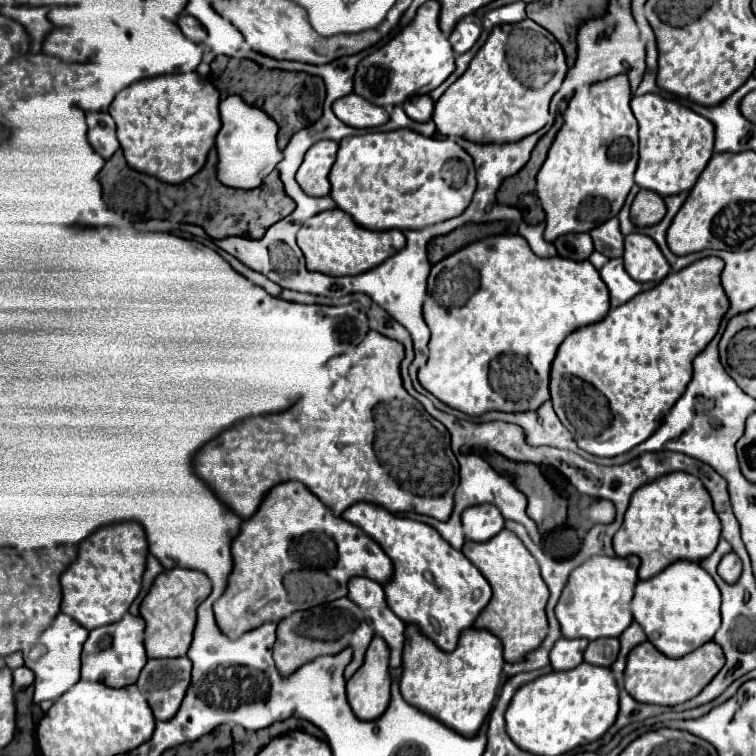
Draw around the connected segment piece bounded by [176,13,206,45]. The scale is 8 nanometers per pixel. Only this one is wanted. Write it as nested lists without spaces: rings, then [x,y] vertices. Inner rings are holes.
[[[182,13],[180,17],[178,17],[178,27],[180,27],[180,31],[190,39],[190,41],[194,41],[194,43],[198,43],[198,45],[204,45],[204,39],[206,39],[206,29],[194,19],[194,17],[188,17],[186,13]]]

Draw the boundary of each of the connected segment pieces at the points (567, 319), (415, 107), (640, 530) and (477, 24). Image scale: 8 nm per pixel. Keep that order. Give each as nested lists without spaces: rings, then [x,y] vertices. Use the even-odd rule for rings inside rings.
[[[520,235],[486,237],[442,259],[430,271],[424,321],[432,331],[432,339],[428,361],[418,371],[418,381],[436,399],[472,417],[488,411],[536,411],[550,401],[550,367],[560,343],[568,333],[602,321],[608,311],[608,287],[590,261],[536,257]],[[526,361],[534,373],[526,373]]]
[[[420,95],[420,97],[412,97],[408,99],[404,105],[404,111],[410,119],[418,121],[418,123],[426,123],[432,119],[434,113],[434,101],[428,95]]]
[[[676,471],[640,487],[632,495],[624,525],[614,535],[614,551],[620,557],[638,555],[642,561],[638,577],[644,581],[658,575],[674,561],[702,561],[710,557],[718,541],[720,519],[716,517],[708,491],[698,477]]]
[[[468,15],[462,21],[458,21],[458,25],[454,27],[452,35],[450,35],[450,45],[454,49],[456,55],[466,53],[480,37],[482,31],[482,21],[476,15]]]

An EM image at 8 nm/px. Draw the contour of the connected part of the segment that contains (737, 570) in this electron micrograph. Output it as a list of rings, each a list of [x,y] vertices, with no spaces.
[[[734,553],[724,555],[724,559],[718,565],[718,575],[726,583],[736,583],[740,579],[740,573],[742,573],[742,561]]]

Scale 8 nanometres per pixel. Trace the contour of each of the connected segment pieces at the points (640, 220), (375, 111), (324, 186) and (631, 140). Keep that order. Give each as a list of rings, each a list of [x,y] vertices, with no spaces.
[[[642,189],[636,195],[632,203],[632,213],[630,213],[630,219],[636,227],[652,227],[660,223],[664,215],[666,215],[666,205],[660,195],[646,189]]]
[[[350,93],[348,97],[342,97],[340,101],[336,101],[334,113],[340,121],[344,121],[346,125],[352,125],[356,129],[380,127],[388,121],[386,109],[364,101],[364,97],[358,97],[356,93]]]
[[[318,141],[306,151],[304,161],[296,173],[296,181],[306,195],[324,197],[330,193],[328,173],[330,167],[334,165],[336,151],[338,151],[336,141]]]
[[[624,75],[588,85],[570,99],[564,127],[548,151],[536,185],[536,195],[546,211],[544,239],[548,243],[560,235],[588,233],[620,213],[634,185],[638,163],[638,123],[630,111],[630,99]]]

